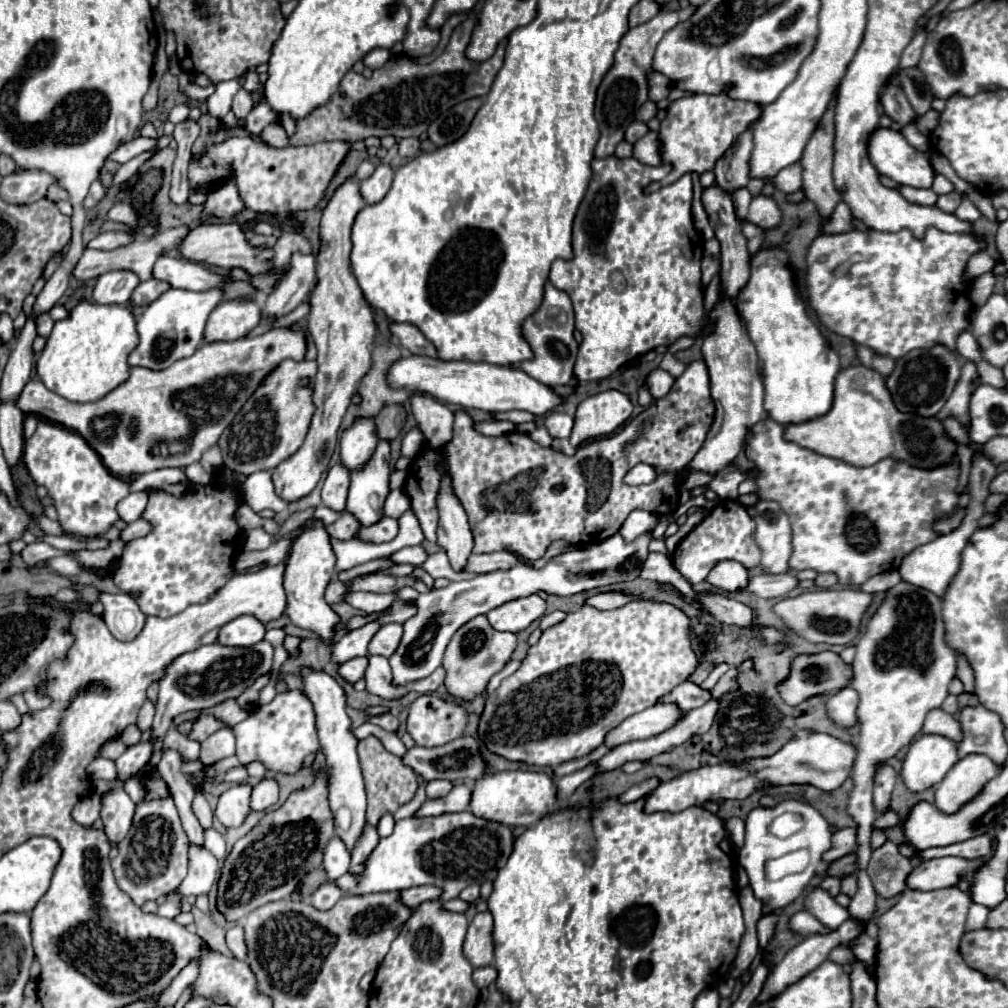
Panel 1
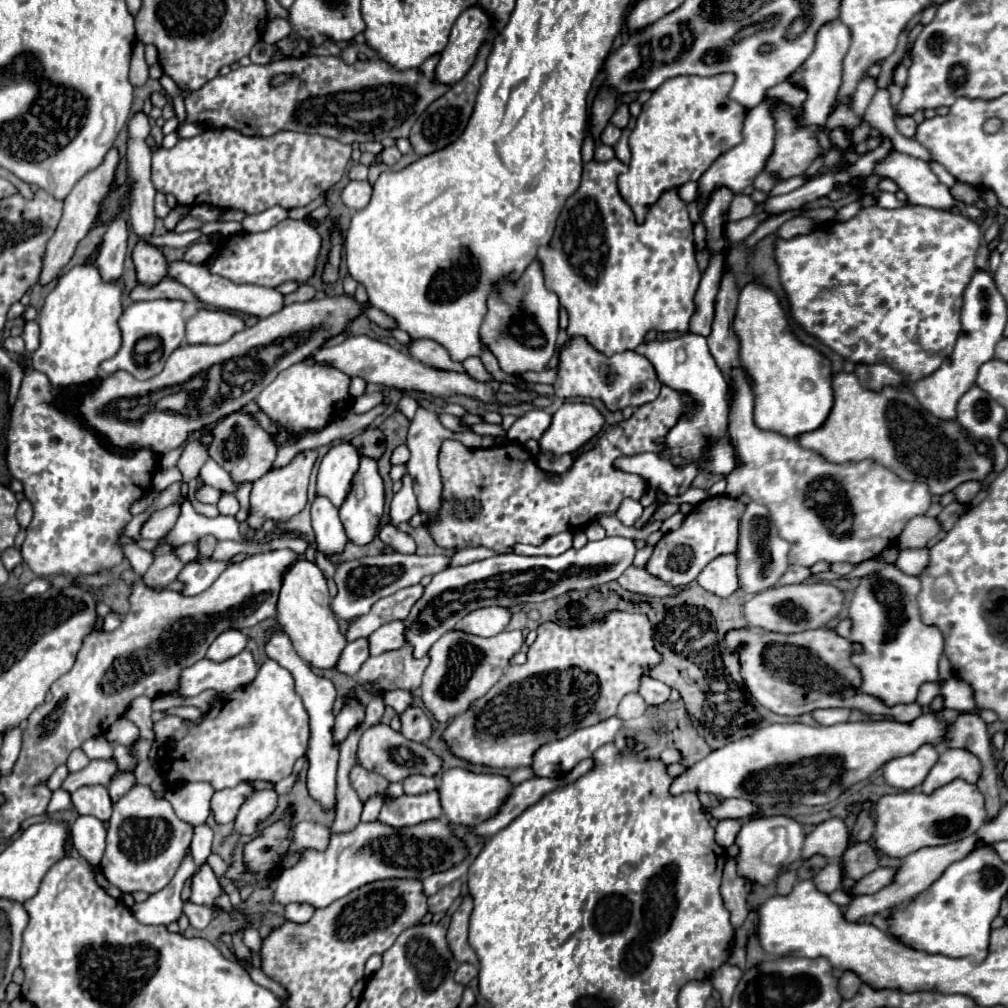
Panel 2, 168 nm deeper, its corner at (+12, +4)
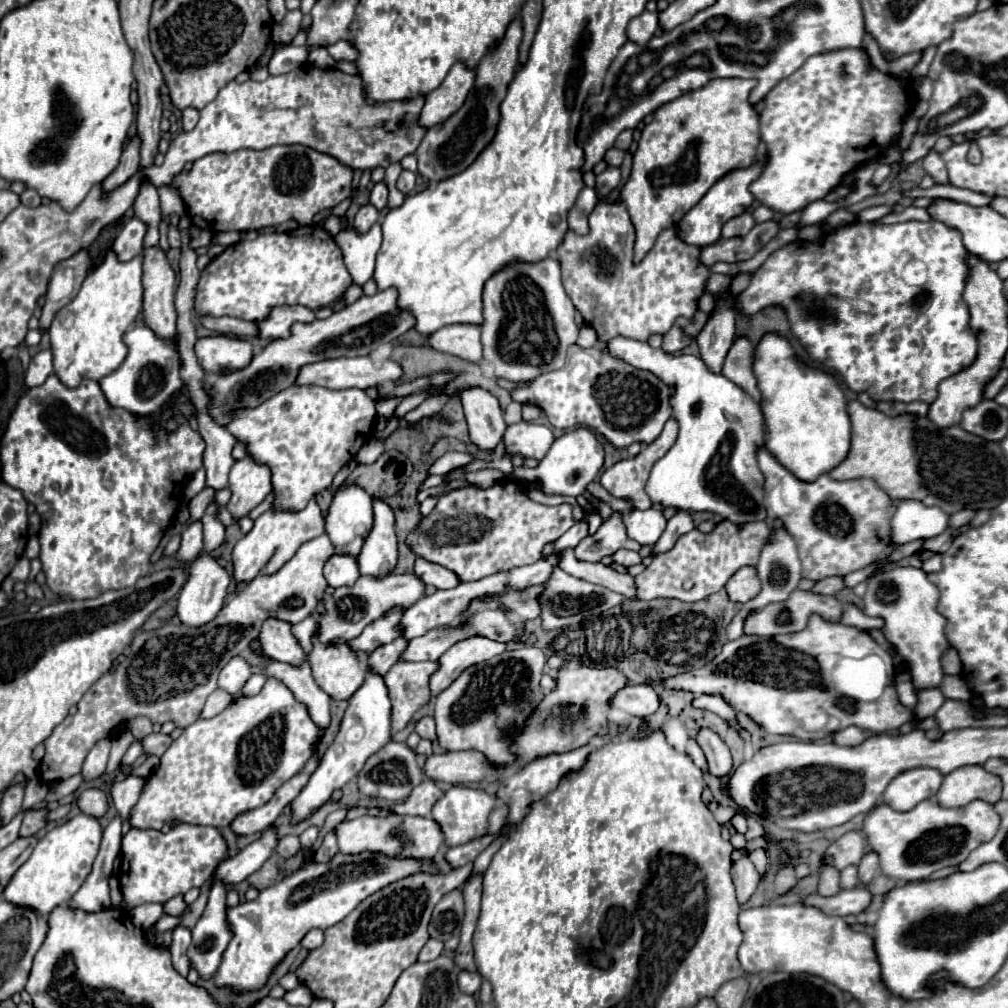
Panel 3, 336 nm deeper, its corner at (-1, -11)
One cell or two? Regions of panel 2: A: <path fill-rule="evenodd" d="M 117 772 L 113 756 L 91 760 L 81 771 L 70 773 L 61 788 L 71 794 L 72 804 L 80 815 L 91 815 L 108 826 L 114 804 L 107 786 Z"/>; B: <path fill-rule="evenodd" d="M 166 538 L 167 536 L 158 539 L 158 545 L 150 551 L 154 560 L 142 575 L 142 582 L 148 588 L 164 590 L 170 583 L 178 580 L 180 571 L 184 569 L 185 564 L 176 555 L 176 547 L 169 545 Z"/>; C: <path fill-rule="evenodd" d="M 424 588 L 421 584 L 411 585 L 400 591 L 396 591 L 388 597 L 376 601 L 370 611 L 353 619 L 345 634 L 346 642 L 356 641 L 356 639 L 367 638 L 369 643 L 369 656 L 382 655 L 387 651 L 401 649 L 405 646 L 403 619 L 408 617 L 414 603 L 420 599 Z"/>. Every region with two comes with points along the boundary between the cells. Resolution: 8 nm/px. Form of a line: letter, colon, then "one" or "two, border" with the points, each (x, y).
A: two, border (106, 786), (103, 784), (87, 784), (80, 786), (70, 793)
B: one
C: two, border (402, 620), (385, 622), (366, 637)

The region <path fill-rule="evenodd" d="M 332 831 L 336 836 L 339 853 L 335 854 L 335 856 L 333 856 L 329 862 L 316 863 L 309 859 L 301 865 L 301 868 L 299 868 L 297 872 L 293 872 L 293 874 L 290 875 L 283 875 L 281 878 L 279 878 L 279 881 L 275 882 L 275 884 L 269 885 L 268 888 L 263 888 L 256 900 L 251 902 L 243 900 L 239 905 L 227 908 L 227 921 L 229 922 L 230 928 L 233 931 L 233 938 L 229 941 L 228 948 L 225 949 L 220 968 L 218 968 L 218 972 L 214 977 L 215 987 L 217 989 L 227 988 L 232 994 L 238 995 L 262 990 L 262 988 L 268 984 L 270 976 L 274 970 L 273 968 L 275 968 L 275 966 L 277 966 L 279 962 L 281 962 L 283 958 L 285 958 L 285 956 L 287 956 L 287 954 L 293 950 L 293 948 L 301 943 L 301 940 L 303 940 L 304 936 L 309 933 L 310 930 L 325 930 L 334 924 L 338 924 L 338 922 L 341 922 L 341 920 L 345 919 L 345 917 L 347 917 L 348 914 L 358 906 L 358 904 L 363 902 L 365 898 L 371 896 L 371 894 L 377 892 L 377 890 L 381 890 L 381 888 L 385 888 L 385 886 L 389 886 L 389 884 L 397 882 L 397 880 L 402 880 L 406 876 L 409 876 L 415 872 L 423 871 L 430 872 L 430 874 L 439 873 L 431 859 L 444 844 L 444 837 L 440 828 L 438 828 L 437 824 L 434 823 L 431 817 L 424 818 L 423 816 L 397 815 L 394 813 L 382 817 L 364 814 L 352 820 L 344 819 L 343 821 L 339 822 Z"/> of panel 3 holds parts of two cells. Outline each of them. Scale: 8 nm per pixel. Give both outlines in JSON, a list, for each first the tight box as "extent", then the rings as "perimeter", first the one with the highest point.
[{"extent":[332,814,444,861],"perimeter":[[[388,814],[388,816],[361,815],[339,822],[332,830],[336,836],[339,853],[357,855],[362,852],[387,856],[389,859],[415,859],[431,861],[444,844],[440,828],[431,817]]]},{"extent":[214,852,439,995],"perimeter":[[[362,852],[357,855],[337,853],[326,863],[316,863],[310,859],[305,861],[297,872],[283,875],[275,884],[263,888],[256,900],[251,902],[243,900],[239,905],[227,908],[227,921],[233,931],[233,938],[229,941],[228,948],[225,949],[220,968],[214,977],[215,987],[217,989],[227,988],[232,994],[238,995],[262,990],[268,984],[273,968],[301,943],[301,940],[310,930],[325,930],[338,924],[358,904],[377,890],[420,871],[430,872],[430,874],[439,873],[432,861],[396,857],[389,859],[387,856],[372,852]]]}]

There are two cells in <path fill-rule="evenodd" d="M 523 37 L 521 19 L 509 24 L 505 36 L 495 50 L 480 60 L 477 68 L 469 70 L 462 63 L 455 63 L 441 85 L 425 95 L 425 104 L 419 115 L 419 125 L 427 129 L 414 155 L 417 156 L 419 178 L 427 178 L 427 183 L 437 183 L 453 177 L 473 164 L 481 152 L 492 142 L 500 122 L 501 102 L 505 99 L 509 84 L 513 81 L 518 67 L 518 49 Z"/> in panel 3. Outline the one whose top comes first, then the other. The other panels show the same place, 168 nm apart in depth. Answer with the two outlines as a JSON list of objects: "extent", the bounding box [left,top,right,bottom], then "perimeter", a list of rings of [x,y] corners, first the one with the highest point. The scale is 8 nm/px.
[{"extent":[414,19,522,183],"perimeter":[[[521,19],[513,20],[501,43],[474,69],[474,84],[461,108],[445,122],[427,129],[414,153],[419,163],[416,173],[421,180],[427,178],[427,183],[437,183],[464,172],[492,142],[500,122],[501,102],[519,70],[518,49],[522,37]]]},{"extent":[419,63,474,129],"perimeter":[[[455,63],[449,70],[447,77],[441,82],[441,85],[425,95],[425,104],[419,115],[419,125],[425,129],[433,128],[433,126],[445,122],[447,118],[457,112],[457,109],[461,108],[467,95],[469,95],[469,91],[474,84],[474,77],[474,70],[469,70],[462,63]]]}]

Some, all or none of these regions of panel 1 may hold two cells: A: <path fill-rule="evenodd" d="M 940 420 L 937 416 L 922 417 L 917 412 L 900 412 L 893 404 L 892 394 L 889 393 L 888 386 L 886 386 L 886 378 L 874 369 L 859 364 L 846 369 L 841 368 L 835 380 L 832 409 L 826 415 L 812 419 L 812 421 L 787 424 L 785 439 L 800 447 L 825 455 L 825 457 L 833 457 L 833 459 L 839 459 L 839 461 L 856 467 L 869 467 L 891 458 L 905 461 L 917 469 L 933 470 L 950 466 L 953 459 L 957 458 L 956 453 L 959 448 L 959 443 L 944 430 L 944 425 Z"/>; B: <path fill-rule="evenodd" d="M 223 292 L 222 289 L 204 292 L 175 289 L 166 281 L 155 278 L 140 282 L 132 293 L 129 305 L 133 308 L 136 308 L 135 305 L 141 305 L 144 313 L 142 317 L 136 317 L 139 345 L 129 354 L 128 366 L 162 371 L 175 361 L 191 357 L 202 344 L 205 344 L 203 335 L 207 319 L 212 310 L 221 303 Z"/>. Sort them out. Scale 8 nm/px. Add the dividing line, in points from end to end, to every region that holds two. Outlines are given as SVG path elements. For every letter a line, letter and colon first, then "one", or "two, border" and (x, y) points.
A: one
B: two, border (170, 289), (156, 298), (143, 308)

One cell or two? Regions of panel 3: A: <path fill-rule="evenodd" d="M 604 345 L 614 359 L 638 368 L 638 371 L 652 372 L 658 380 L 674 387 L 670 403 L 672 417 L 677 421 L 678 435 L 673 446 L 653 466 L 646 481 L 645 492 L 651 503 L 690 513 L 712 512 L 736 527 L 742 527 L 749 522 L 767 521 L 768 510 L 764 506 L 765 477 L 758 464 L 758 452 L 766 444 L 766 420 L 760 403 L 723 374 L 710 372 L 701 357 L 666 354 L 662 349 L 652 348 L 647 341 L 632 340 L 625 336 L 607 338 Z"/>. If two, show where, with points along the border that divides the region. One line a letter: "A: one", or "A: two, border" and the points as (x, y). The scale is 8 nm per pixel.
A: one

